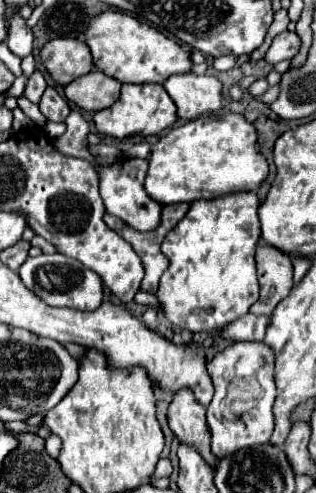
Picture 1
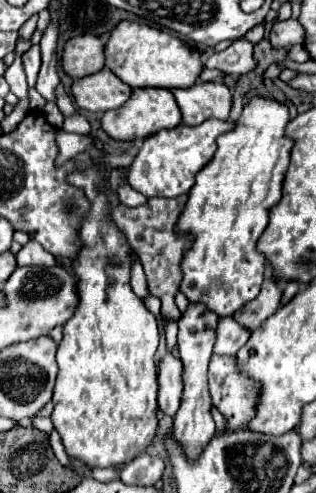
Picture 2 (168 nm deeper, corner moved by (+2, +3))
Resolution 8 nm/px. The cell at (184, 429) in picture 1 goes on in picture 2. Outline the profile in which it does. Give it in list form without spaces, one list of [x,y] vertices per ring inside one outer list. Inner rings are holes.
[[[167,354],[161,360],[161,368],[159,368],[159,408],[169,414],[175,416],[177,408],[181,406],[181,392],[185,388],[183,380],[181,380],[181,372],[183,372],[183,364],[181,360],[177,360],[175,356]]]

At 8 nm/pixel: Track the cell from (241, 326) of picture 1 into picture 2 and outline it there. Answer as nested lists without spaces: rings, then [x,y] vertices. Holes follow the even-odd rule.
[[[221,318],[217,324],[217,340],[215,340],[215,354],[237,354],[239,348],[249,340],[251,330],[243,328],[239,322],[235,322],[233,318]]]

